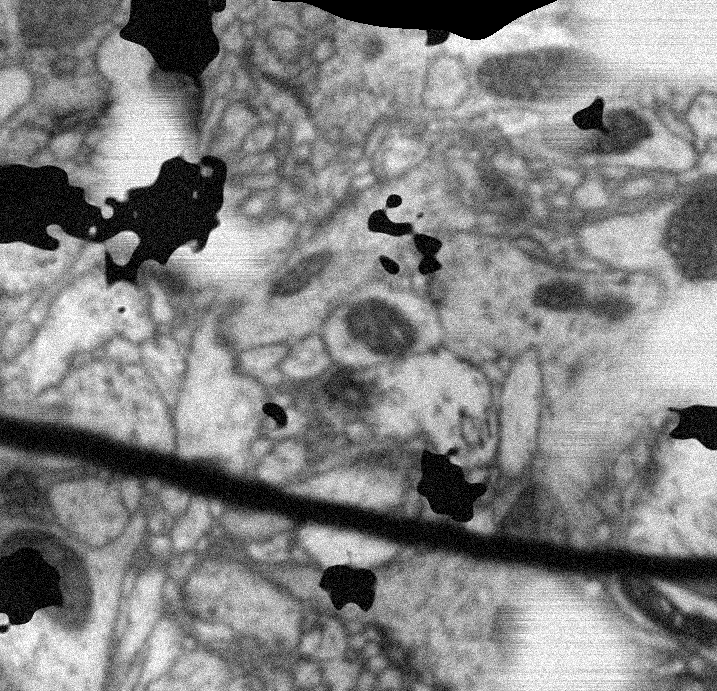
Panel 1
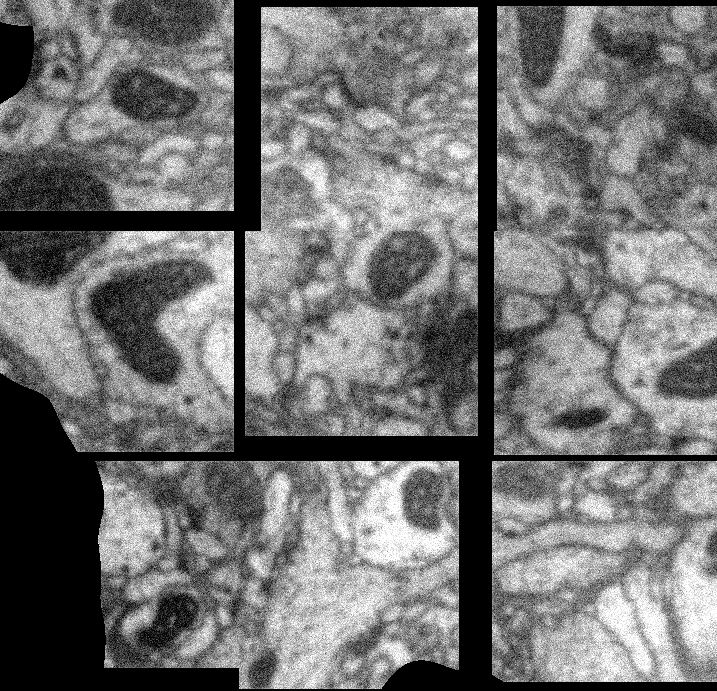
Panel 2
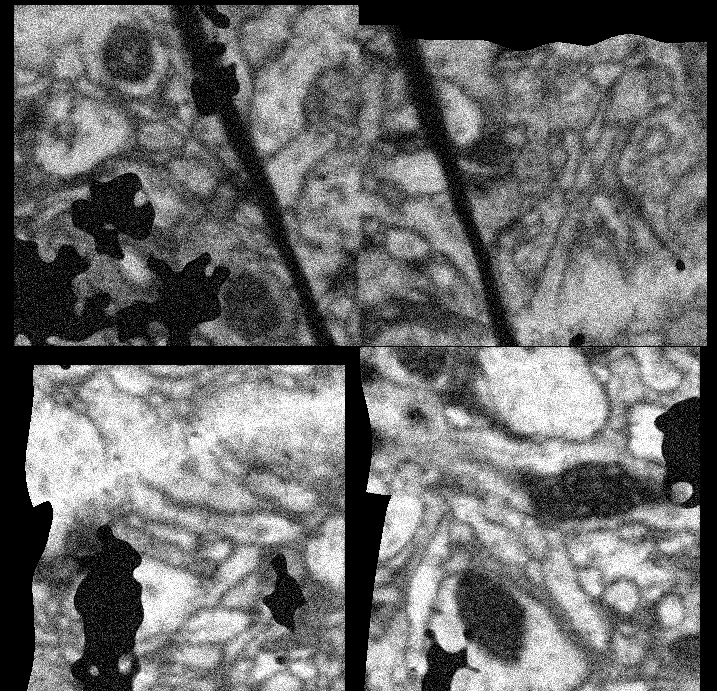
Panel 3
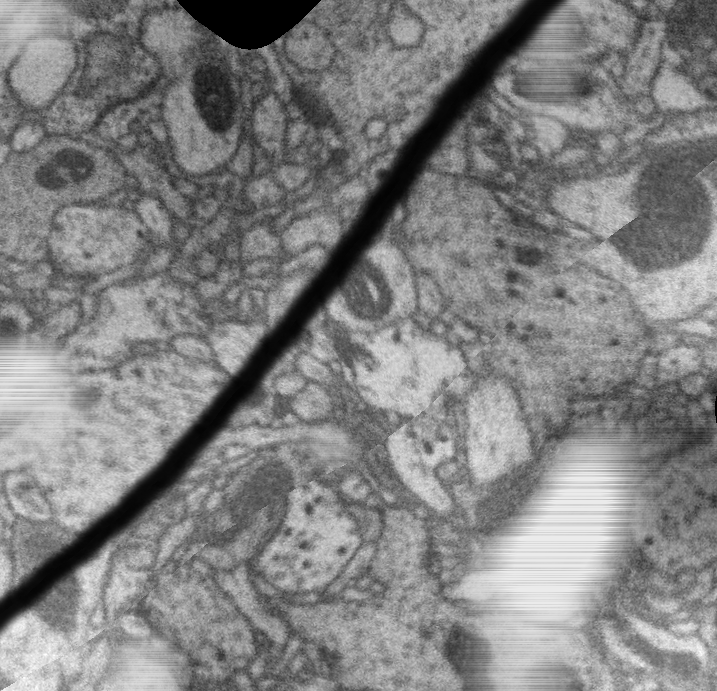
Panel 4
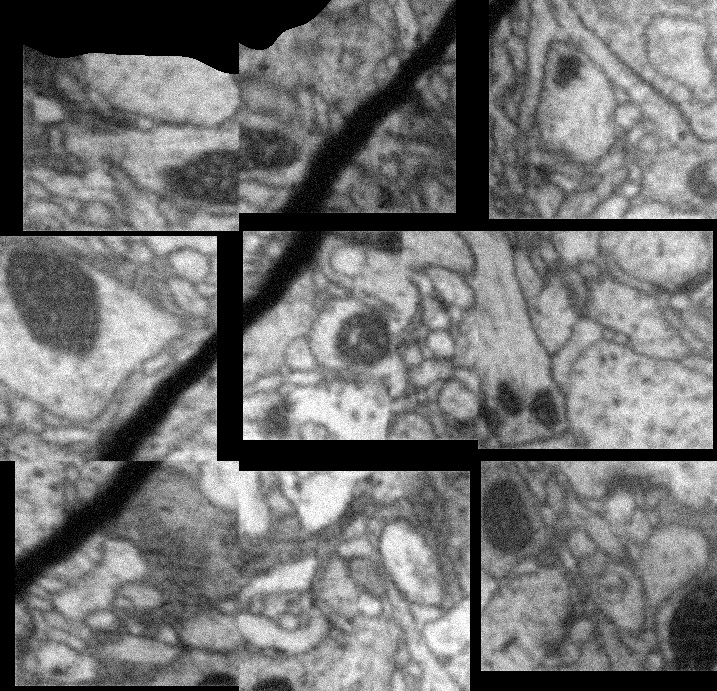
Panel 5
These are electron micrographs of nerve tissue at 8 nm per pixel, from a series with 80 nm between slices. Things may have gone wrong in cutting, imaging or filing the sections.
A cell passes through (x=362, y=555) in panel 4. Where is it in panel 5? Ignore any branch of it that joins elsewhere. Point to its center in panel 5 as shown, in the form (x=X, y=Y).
(x=437, y=686)

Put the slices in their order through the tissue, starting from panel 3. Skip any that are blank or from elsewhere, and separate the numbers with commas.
3, 5, 4, 1, 2

